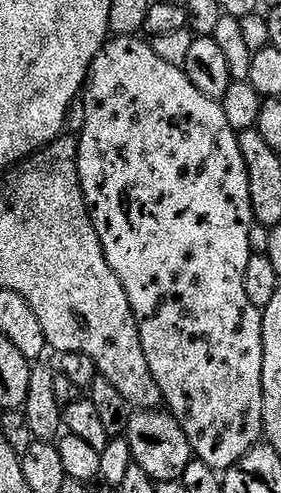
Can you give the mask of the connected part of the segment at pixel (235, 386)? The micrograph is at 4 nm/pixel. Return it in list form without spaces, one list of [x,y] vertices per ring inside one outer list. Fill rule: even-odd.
[[[135,35],[135,36],[132,36],[132,37],[114,37],[114,38],[113,38],[113,39],[110,39],[110,40],[107,40],[107,42],[106,42],[106,44],[105,44],[105,45],[103,45],[103,46],[102,46],[102,51],[101,51],[101,53],[99,53],[99,55],[98,55],[98,58],[97,58],[97,59],[95,59],[95,60],[94,60],[94,62],[93,62],[93,63],[91,63],[91,64],[90,64],[90,75],[89,75],[89,78],[88,78],[88,84],[87,84],[87,85],[86,85],[86,86],[85,86],[85,89],[84,89],[84,101],[85,101],[85,97],[86,97],[86,122],[84,122],[84,123],[83,123],[83,125],[82,125],[82,137],[81,137],[81,136],[80,136],[80,140],[79,140],[79,141],[78,141],[78,174],[79,174],[79,175],[80,175],[80,183],[81,183],[81,184],[82,184],[82,194],[83,194],[83,195],[85,195],[85,196],[86,196],[86,205],[87,205],[87,206],[88,206],[88,208],[89,208],[89,209],[90,209],[90,218],[91,218],[91,219],[92,219],[92,223],[93,223],[93,224],[94,224],[94,226],[95,226],[95,227],[96,227],[96,235],[100,235],[100,243],[102,243],[102,244],[103,244],[103,251],[104,251],[104,255],[105,255],[105,256],[106,256],[106,257],[107,257],[107,261],[108,261],[108,263],[109,263],[109,264],[110,264],[110,265],[111,265],[111,267],[112,267],[112,269],[113,269],[113,270],[114,270],[114,271],[115,271],[115,273],[116,273],[116,277],[117,277],[117,278],[118,278],[118,279],[120,279],[120,282],[121,282],[121,283],[122,283],[122,284],[123,284],[123,285],[124,285],[124,292],[125,292],[125,294],[126,294],[126,295],[128,295],[128,302],[129,302],[129,303],[131,303],[131,309],[132,309],[132,311],[133,311],[133,312],[134,312],[134,313],[135,313],[135,319],[136,319],[136,323],[137,323],[137,324],[138,324],[138,325],[139,325],[139,333],[140,333],[140,342],[142,342],[142,343],[143,343],[143,349],[144,349],[144,355],[146,355],[146,356],[147,356],[147,361],[148,361],[148,365],[149,365],[149,367],[150,367],[150,368],[151,368],[151,371],[152,371],[152,375],[154,375],[154,376],[155,376],[155,379],[156,379],[156,383],[158,383],[158,384],[159,384],[159,387],[160,387],[160,391],[161,391],[161,392],[162,392],[162,399],[163,399],[163,402],[164,402],[164,403],[165,403],[165,406],[166,406],[166,407],[167,407],[167,410],[168,410],[168,411],[169,411],[169,413],[170,413],[170,415],[171,415],[171,416],[172,416],[172,417],[174,417],[174,418],[175,418],[175,419],[176,419],[176,420],[177,420],[177,422],[178,422],[178,423],[180,423],[180,427],[181,427],[181,429],[182,429],[182,430],[183,430],[183,431],[184,431],[184,433],[185,433],[185,435],[186,435],[186,436],[188,436],[188,439],[189,439],[189,443],[190,443],[190,448],[191,448],[191,452],[192,452],[192,453],[193,453],[193,454],[194,454],[194,455],[195,455],[195,458],[196,458],[196,459],[197,459],[197,460],[198,460],[198,461],[199,461],[199,462],[202,462],[202,463],[204,463],[204,464],[205,464],[205,465],[206,465],[206,466],[208,466],[208,468],[212,468],[212,469],[213,469],[213,470],[214,470],[214,471],[215,471],[215,472],[217,472],[217,473],[224,473],[224,472],[226,472],[226,470],[228,470],[228,469],[231,469],[231,468],[233,468],[233,466],[235,466],[235,464],[237,464],[237,462],[239,462],[239,460],[241,460],[241,458],[243,458],[243,456],[245,456],[245,454],[247,454],[247,453],[249,453],[249,452],[251,452],[251,451],[252,451],[252,450],[253,450],[253,449],[254,449],[254,448],[255,448],[255,447],[256,447],[256,446],[257,446],[257,445],[255,445],[255,444],[256,444],[256,443],[257,443],[257,442],[258,442],[258,441],[260,441],[260,442],[261,442],[261,439],[262,439],[262,438],[263,438],[263,435],[264,435],[264,432],[265,432],[265,429],[264,429],[264,427],[263,427],[263,363],[264,363],[264,347],[263,347],[263,346],[262,346],[262,322],[263,322],[263,321],[262,321],[262,315],[261,315],[261,312],[260,312],[260,310],[259,310],[259,309],[257,309],[257,308],[256,308],[256,307],[254,307],[254,306],[253,306],[253,305],[252,305],[252,302],[251,302],[251,300],[249,300],[249,299],[248,299],[248,296],[247,296],[247,292],[246,292],[246,291],[245,291],[245,272],[246,272],[246,270],[248,270],[248,265],[249,265],[249,261],[250,261],[250,258],[251,258],[251,256],[252,256],[252,249],[250,249],[250,228],[252,228],[252,227],[253,227],[253,228],[255,228],[255,225],[256,225],[256,222],[255,222],[255,220],[254,220],[254,212],[253,212],[253,211],[252,211],[252,203],[251,203],[251,202],[250,202],[250,196],[249,196],[249,195],[248,195],[248,171],[247,171],[247,170],[246,170],[246,168],[245,168],[245,167],[244,167],[244,159],[243,159],[243,158],[242,158],[242,156],[241,156],[241,155],[240,155],[240,147],[239,147],[239,146],[238,146],[238,139],[239,139],[239,134],[237,134],[237,133],[235,133],[235,132],[234,132],[234,128],[233,128],[233,127],[231,127],[231,126],[230,126],[230,124],[229,124],[229,123],[228,123],[228,119],[224,119],[224,111],[223,111],[223,110],[222,110],[222,106],[221,106],[221,104],[219,104],[219,102],[217,102],[217,101],[213,101],[213,100],[212,100],[212,99],[208,99],[208,95],[204,95],[204,94],[203,94],[203,93],[201,93],[201,92],[200,92],[200,90],[198,90],[198,89],[197,89],[197,88],[196,88],[196,87],[195,87],[195,86],[194,86],[194,84],[193,84],[193,83],[192,83],[192,82],[191,82],[191,81],[189,81],[189,80],[188,80],[188,79],[187,79],[187,78],[186,78],[186,75],[185,75],[185,72],[183,72],[183,70],[182,70],[182,69],[181,69],[181,68],[179,68],[179,66],[178,66],[178,69],[177,69],[177,67],[176,67],[176,66],[174,66],[174,65],[173,65],[173,63],[172,63],[172,62],[170,62],[170,61],[165,61],[165,59],[164,59],[164,58],[162,58],[162,57],[161,57],[161,55],[160,55],[160,54],[158,54],[158,53],[157,53],[157,51],[156,51],[156,50],[154,50],[154,49],[153,49],[153,47],[152,47],[152,46],[150,46],[150,45],[149,45],[149,43],[150,43],[150,44],[151,44],[151,42],[150,42],[150,41],[149,41],[149,40],[146,40],[146,41],[147,41],[147,42],[146,42],[146,41],[141,41],[141,40],[142,40],[142,39],[143,39],[143,38],[142,38],[142,37],[141,37],[141,36],[138,36],[138,35]]]

